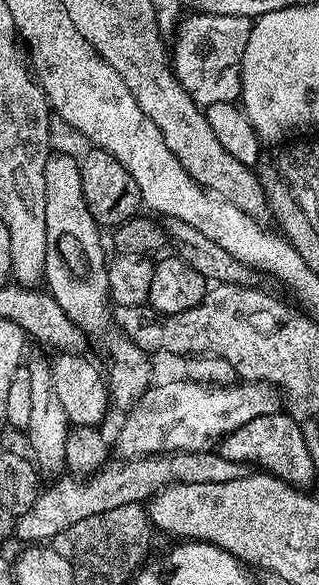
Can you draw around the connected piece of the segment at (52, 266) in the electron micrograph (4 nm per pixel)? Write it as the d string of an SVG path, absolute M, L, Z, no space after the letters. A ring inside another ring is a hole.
M51 155L44 166L44 226L46 227L46 253L44 254L44 284L50 296L72 318L76 327L83 333L102 332L111 327L112 312L105 302L108 302L108 255L102 249L100 225L92 218L88 206L84 202L84 188L80 186L79 161L70 156Z

